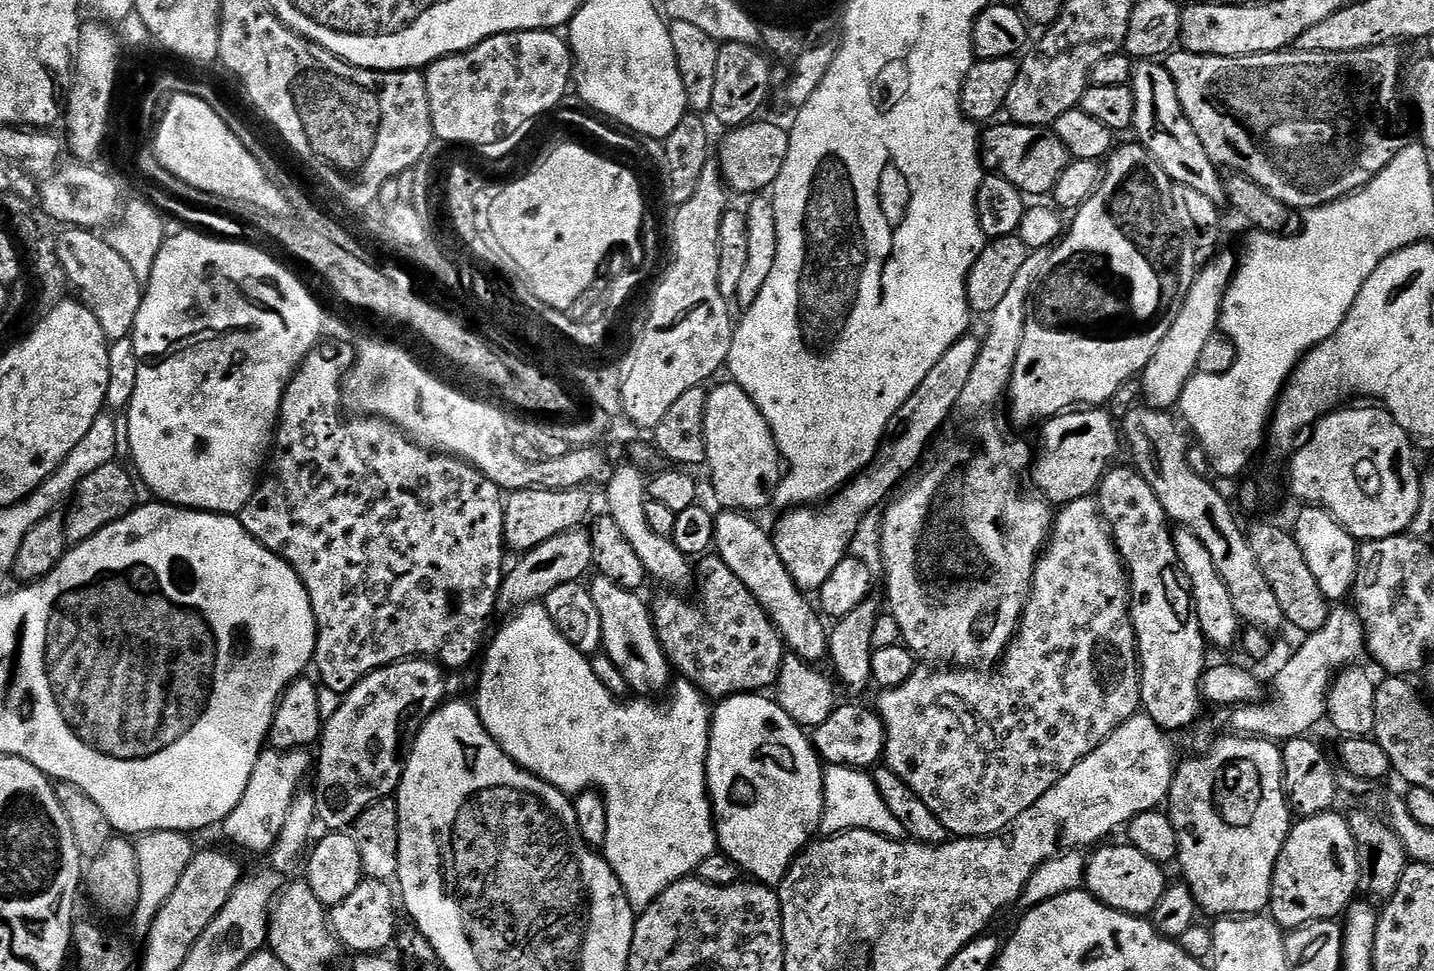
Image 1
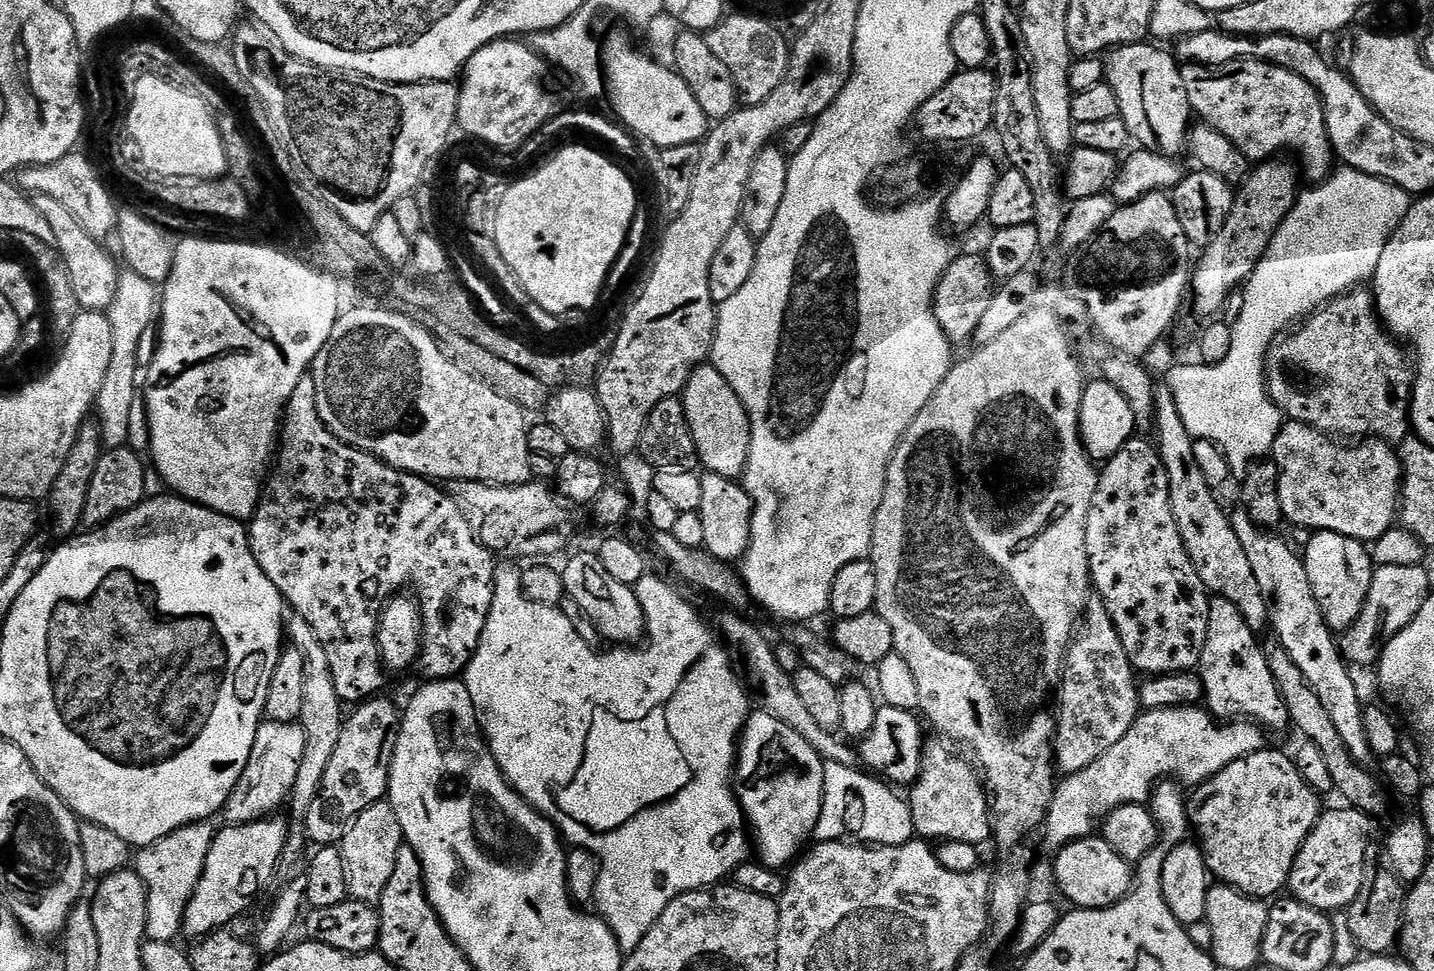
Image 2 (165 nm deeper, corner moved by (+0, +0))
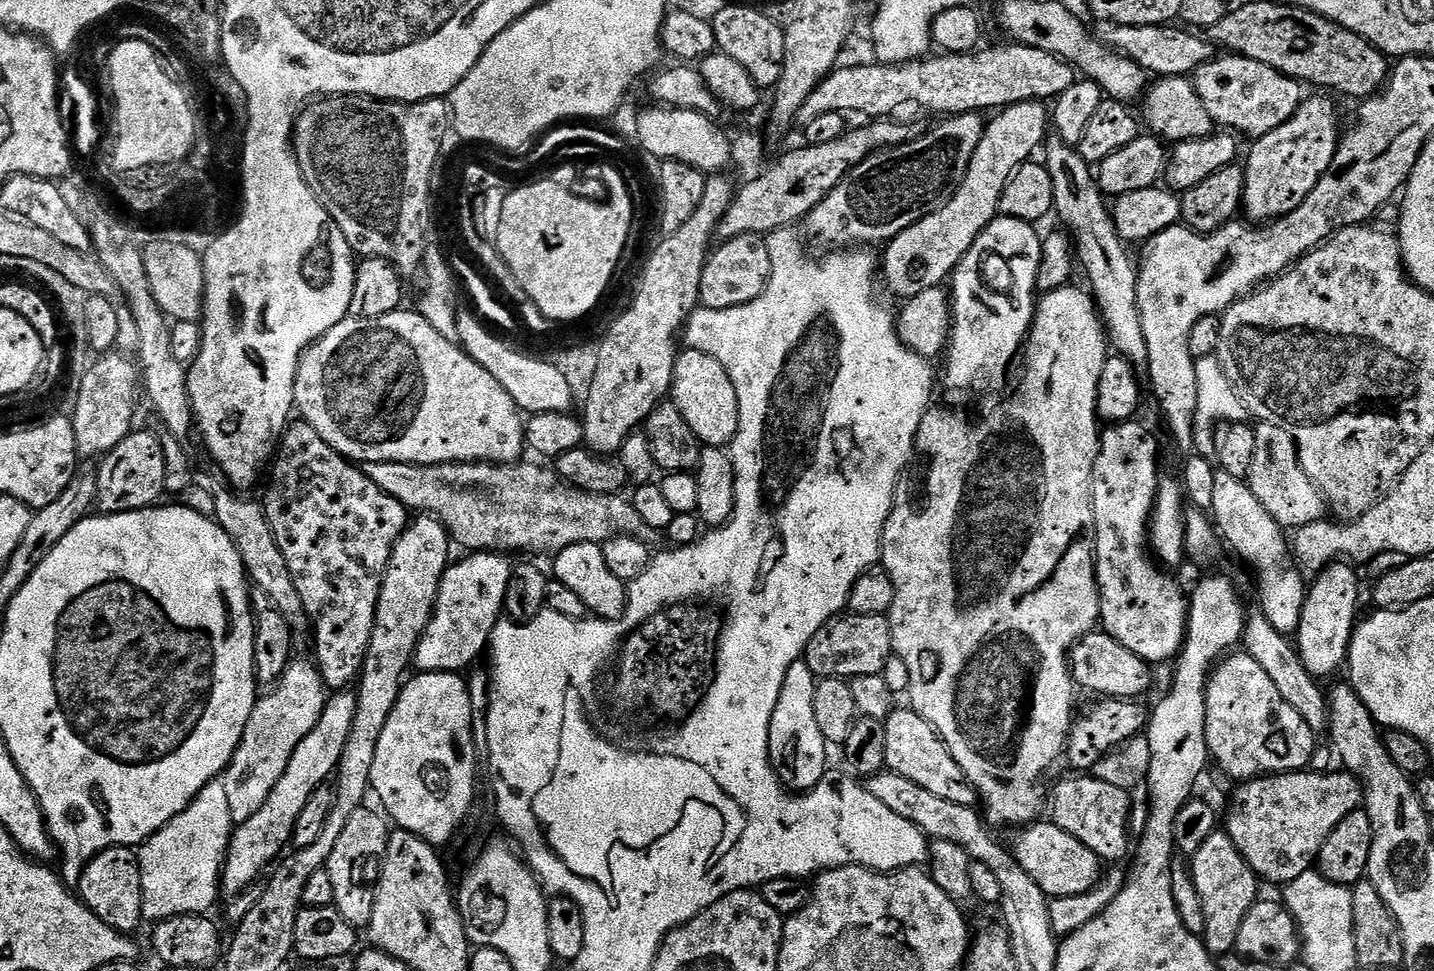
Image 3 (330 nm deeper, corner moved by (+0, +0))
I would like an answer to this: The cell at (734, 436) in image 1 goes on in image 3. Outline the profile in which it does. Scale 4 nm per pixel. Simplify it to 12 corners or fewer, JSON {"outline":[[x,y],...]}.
{"outline":[[685,347],[670,400],[701,445],[731,445],[738,394],[718,358]]}

